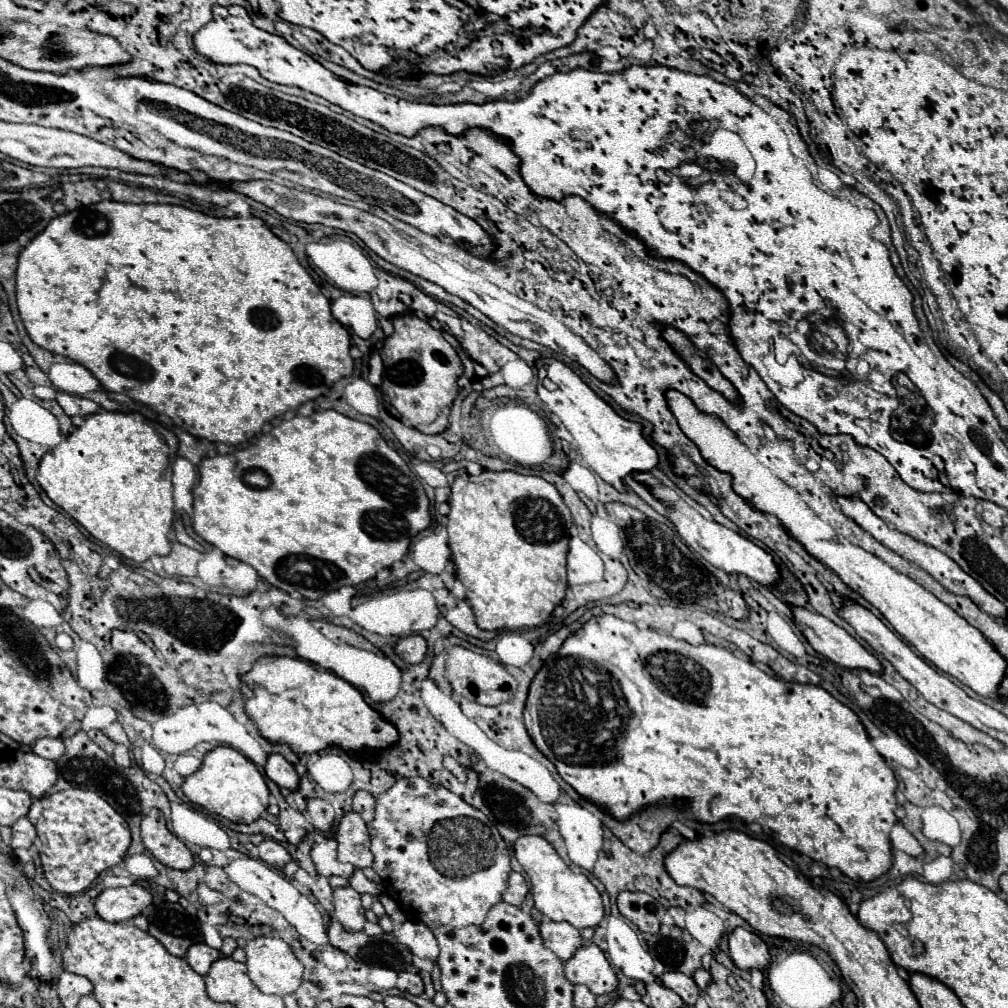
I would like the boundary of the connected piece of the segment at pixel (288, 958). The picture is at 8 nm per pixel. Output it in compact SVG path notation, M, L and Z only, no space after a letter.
M258 936L258 938L252 938L248 940L248 946L244 948L246 950L246 966L248 966L248 976L250 980L256 984L256 988L264 994L278 994L278 996L284 996L284 994L292 994L296 992L296 988L302 984L302 964L298 962L296 954L292 952L292 948L282 940L282 938L276 938L276 936Z

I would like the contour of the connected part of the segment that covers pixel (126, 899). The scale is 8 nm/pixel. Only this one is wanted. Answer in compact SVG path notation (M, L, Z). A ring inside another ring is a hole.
M134 882L126 888L102 890L96 898L96 912L108 922L124 922L142 914L142 910L150 904L152 894Z

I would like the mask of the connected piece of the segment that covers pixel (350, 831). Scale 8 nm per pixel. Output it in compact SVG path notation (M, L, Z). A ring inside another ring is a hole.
M348 812L336 830L338 840L338 860L348 862L354 868L370 868L372 866L372 852L370 852L370 836L366 822L360 818L358 812Z

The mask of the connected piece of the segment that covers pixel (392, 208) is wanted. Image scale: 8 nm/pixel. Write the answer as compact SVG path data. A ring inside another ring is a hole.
M116 78L108 80L108 94L112 100L116 100L120 106L128 110L142 112L142 120L150 124L158 134L166 136L178 146L194 148L202 154L214 154L220 158L228 158L238 164L254 166L272 174L278 174L286 180L292 180L294 184L322 190L340 198L348 200L364 200L370 206L380 206L394 218L408 222L416 228L420 228L426 234L432 234L436 238L450 236L454 242L464 244L470 254L476 256L490 256L492 242L488 232L472 218L460 214L458 210L438 202L436 198L418 192L416 188L384 174L378 170L372 170L364 164L358 164L350 158L344 158L328 148L322 148L318 144L306 142L300 136L294 136L290 132L262 126L254 120L248 120L236 112L230 112L226 108L220 108L198 94L178 88L174 84L166 82L154 82L148 78Z

